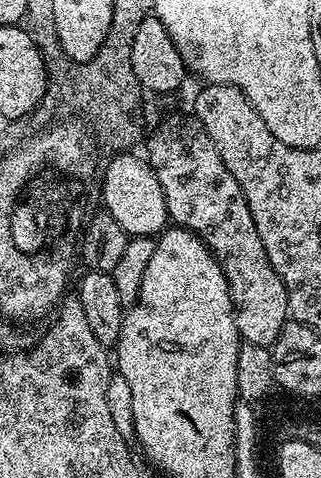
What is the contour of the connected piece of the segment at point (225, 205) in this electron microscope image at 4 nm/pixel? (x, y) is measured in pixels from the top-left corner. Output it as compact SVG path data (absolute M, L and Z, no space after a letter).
M172 113L151 133L146 137L146 160L162 187L171 224L196 234L216 256L226 275L241 338L250 345L270 347L290 319L288 296L278 271L270 263L270 255L266 255L266 247L262 247L238 179L230 175L218 147L214 147L214 139L206 135L206 127L194 115Z

